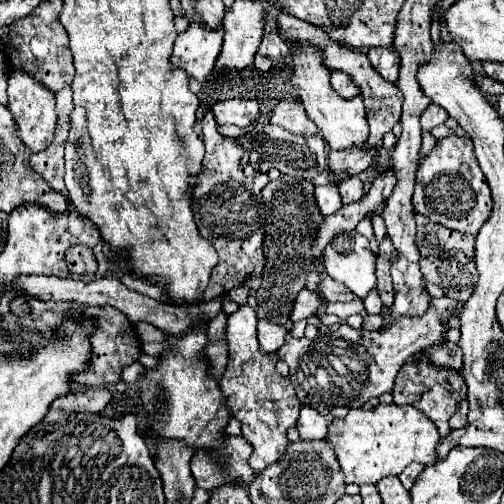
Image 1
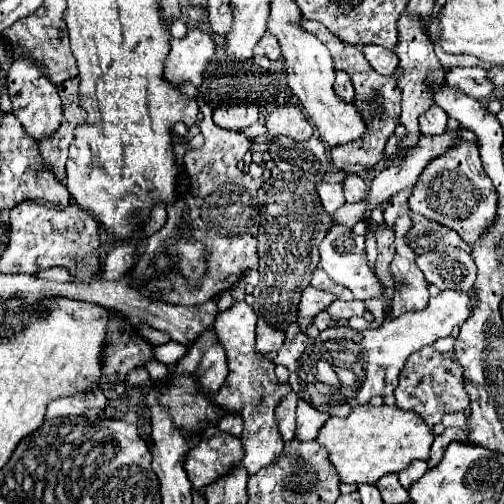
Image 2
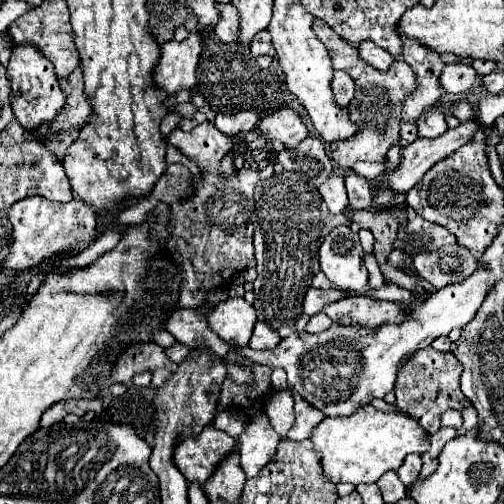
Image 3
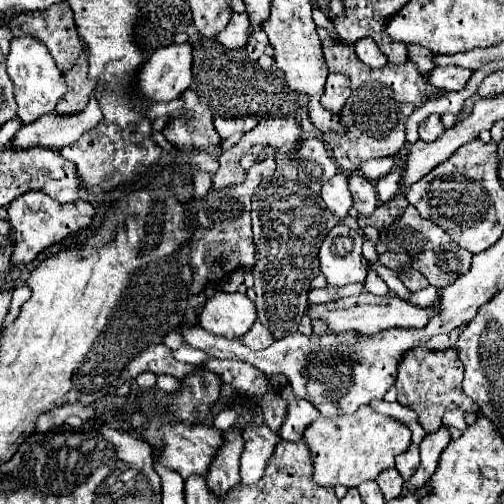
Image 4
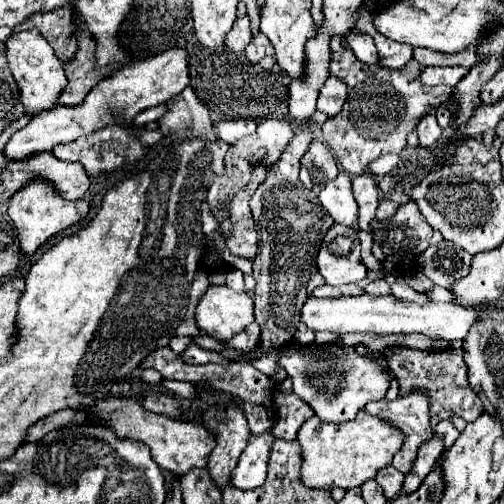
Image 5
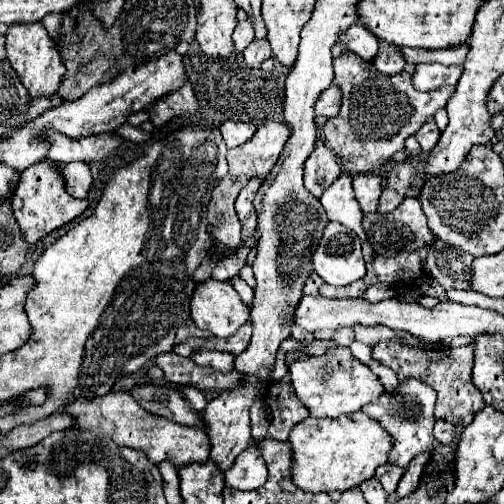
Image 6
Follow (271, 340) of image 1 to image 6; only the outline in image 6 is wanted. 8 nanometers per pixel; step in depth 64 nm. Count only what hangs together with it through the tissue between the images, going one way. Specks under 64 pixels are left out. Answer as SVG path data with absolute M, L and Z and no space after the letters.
M244 324L234 336L230 338L188 338L186 342L174 346L174 352L180 356L190 356L196 350L218 350L218 352L230 352L238 356L246 350L252 334L252 324Z

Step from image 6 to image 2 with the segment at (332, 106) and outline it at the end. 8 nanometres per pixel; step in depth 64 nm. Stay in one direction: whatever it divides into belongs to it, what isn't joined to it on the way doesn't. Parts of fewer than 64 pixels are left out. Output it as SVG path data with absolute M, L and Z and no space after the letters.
M336 72L334 92L336 92L336 96L340 96L340 100L354 102L354 88L352 88L352 82L348 80L346 72Z

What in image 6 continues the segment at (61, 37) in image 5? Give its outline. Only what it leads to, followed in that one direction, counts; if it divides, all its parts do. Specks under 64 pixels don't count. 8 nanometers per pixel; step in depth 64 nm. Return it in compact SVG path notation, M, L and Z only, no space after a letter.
M52 14L52 16L46 16L44 20L42 20L42 24L46 26L46 30L48 30L48 34L54 38L58 32L60 32L60 18L62 18L62 14Z

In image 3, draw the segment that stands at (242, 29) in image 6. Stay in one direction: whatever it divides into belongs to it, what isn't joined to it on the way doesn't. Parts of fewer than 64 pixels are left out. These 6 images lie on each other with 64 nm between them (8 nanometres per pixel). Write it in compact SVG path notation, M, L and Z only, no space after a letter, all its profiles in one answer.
M218 4L218 10L222 12L220 22L214 28L214 34L224 44L238 44L240 36L240 16L232 4Z

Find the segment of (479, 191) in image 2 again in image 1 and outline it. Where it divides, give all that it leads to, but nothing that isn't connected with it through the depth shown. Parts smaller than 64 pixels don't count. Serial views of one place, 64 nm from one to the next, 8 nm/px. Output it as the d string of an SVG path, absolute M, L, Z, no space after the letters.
M450 134L438 142L438 146L418 166L412 204L416 214L424 214L432 222L444 224L450 230L476 236L484 220L492 214L492 192L476 164L472 140Z

